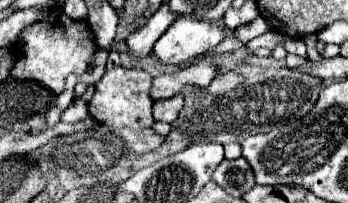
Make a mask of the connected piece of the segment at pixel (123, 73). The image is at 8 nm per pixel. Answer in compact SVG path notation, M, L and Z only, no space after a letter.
M113 68L109 70L97 84L95 84L95 96L89 102L89 114L95 118L95 122L105 124L111 128L111 132L121 138L131 154L147 154L159 148L165 140L165 136L155 134L153 130L153 116L151 116L151 106L153 100L149 96L151 92L151 82L153 76L145 70L135 70L135 68Z

